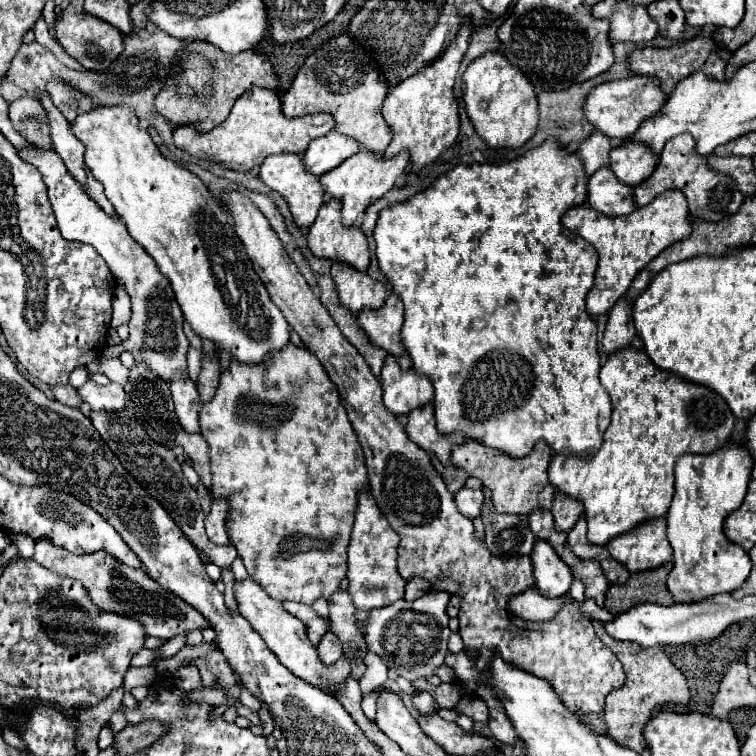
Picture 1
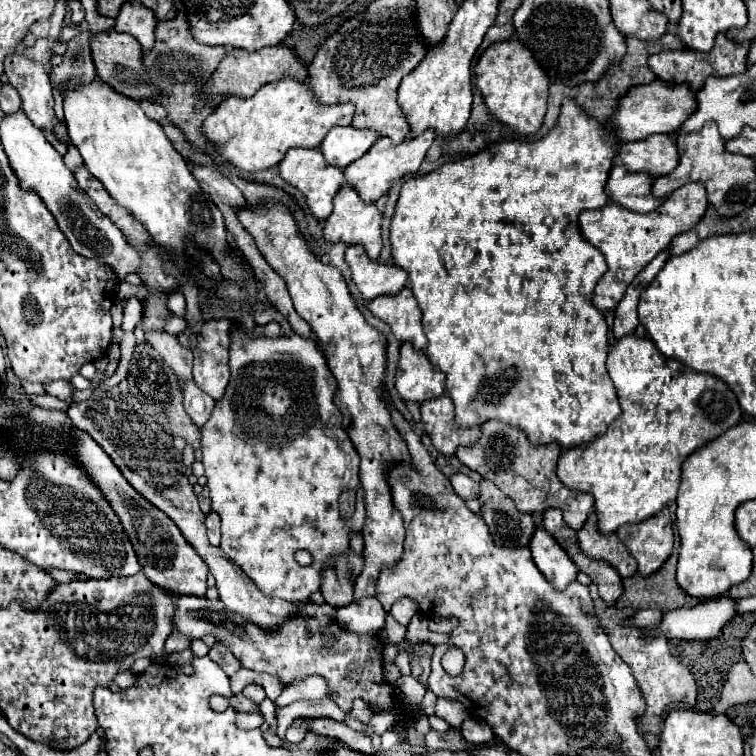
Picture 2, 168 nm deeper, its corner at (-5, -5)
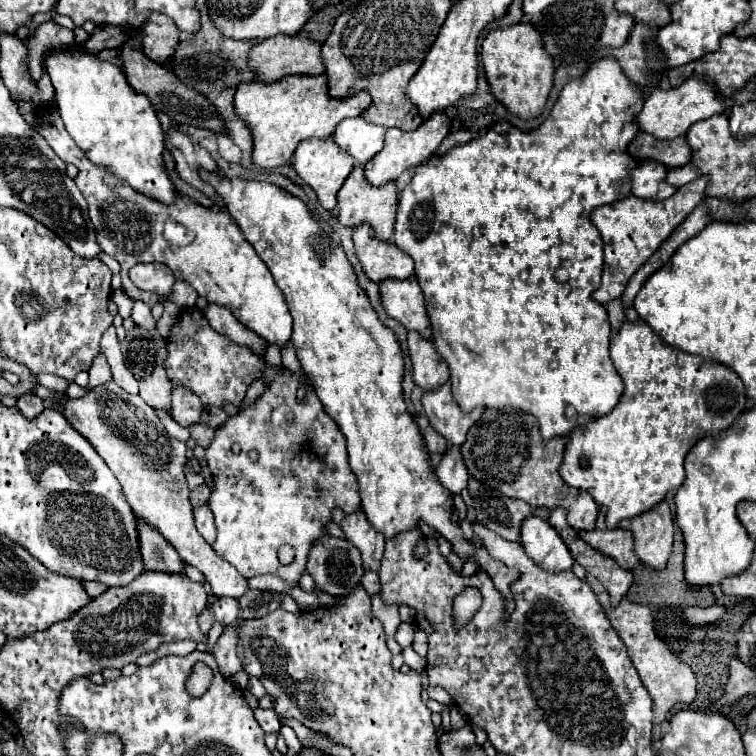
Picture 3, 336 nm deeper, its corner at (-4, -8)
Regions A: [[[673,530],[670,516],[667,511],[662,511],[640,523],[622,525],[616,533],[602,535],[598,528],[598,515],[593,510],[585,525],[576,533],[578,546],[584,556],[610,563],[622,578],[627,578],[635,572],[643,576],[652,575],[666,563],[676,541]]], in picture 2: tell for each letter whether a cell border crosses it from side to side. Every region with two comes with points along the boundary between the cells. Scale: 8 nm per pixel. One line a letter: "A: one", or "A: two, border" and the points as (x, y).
A: two, border (616, 533), (616, 536), (636, 560), (638, 571)

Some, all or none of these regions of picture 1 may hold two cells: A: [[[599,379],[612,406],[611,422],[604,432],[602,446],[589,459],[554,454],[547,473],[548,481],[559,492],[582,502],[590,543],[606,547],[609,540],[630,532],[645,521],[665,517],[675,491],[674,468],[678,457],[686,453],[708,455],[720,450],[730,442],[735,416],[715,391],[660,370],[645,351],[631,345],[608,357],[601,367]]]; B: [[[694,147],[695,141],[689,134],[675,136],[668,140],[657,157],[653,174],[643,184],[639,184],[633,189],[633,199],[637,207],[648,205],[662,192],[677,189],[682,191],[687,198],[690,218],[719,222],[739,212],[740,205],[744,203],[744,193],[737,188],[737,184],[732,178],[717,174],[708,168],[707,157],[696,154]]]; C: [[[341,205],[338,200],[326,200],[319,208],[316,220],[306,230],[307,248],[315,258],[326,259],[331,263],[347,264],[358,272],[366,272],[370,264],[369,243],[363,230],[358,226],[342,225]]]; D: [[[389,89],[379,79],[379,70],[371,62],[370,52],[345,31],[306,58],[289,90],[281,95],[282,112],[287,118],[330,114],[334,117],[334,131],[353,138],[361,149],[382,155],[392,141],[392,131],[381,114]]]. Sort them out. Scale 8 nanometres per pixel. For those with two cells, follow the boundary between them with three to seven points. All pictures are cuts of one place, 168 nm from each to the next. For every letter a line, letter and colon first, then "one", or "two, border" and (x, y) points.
A: one
B: one
C: one
D: one

